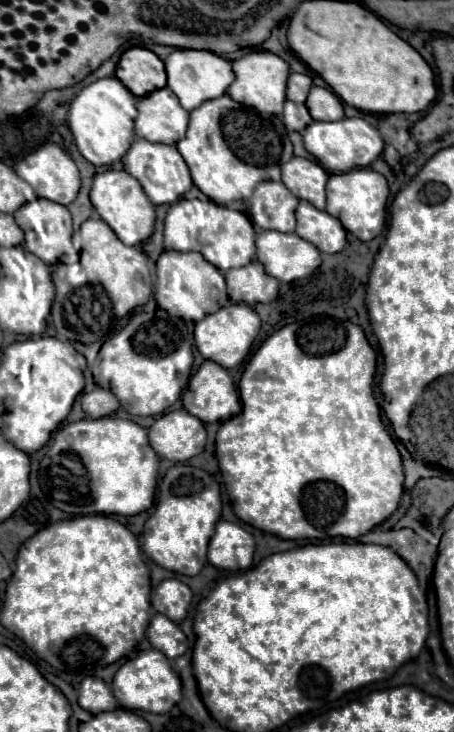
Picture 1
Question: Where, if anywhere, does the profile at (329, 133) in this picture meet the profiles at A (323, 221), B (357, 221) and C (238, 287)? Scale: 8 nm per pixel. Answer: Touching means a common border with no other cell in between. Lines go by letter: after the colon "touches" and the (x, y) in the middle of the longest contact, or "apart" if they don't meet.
A: apart
B: touches (349, 170)
C: apart

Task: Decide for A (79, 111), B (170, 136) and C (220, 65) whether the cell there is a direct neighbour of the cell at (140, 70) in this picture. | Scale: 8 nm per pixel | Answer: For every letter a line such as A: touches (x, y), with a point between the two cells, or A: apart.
A: touches (126, 86)
B: touches (151, 92)
C: touches (165, 73)

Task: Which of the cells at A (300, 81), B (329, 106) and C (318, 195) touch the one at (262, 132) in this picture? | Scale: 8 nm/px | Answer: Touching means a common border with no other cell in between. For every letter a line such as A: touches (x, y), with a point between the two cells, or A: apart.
A: apart
B: apart
C: touches (279, 171)

